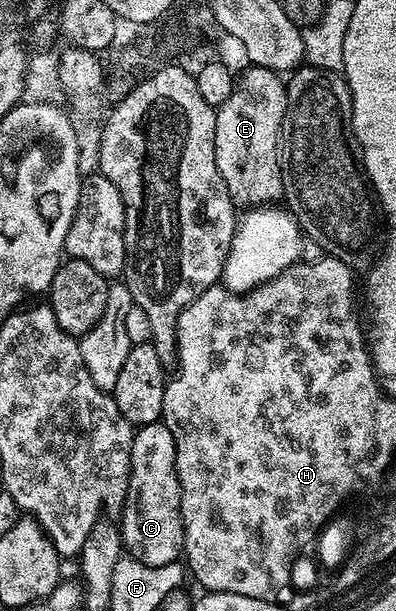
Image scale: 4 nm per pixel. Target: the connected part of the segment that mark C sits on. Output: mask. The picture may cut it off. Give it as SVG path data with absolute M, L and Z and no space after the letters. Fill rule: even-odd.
M162 422L141 424L135 429L128 474L128 491L122 505L124 517L118 520L127 555L146 566L177 563L184 551L184 519L180 513L176 443L174 434Z

